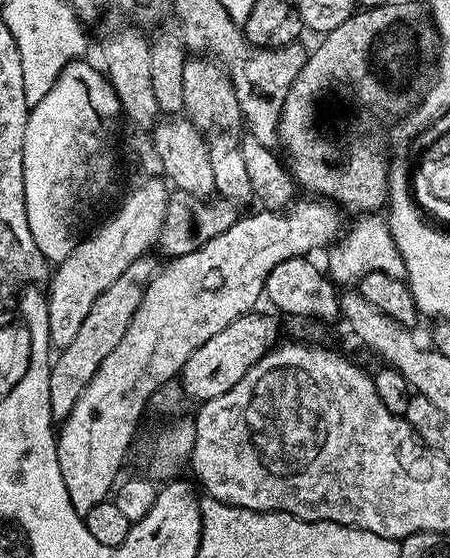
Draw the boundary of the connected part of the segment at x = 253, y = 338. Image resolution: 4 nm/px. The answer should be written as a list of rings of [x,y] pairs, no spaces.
[[[250,312],[239,316],[239,320],[227,324],[223,332],[211,336],[211,340],[203,344],[203,348],[199,348],[191,355],[191,360],[187,360],[179,375],[179,385],[186,399],[194,398],[194,403],[200,404],[215,400],[215,396],[223,396],[223,392],[235,388],[235,384],[239,384],[239,380],[247,376],[249,369],[267,351],[278,345],[277,322],[272,318],[274,315],[257,313]]]

